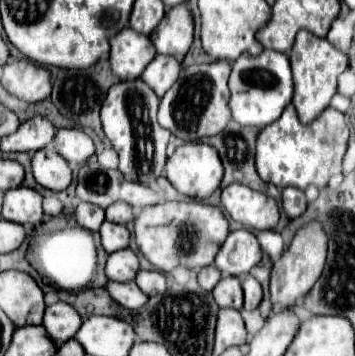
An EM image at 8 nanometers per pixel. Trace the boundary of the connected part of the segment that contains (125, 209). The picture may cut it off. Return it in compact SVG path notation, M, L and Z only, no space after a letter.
M116 202L116 204L112 204L112 206L106 208L106 220L110 220L110 222L126 224L126 222L130 222L132 218L134 218L134 212L132 212L132 208L130 208L128 204L124 204L124 202Z

